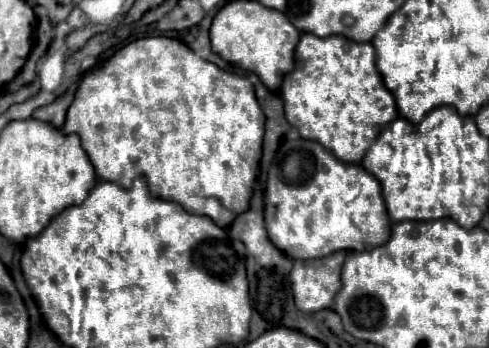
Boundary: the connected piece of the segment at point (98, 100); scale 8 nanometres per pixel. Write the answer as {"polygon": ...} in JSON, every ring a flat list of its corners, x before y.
{"polygon":[[143,37,143,39,135,39,131,43,127,43,125,47,117,49,105,63,95,65,91,69,85,71,77,91,75,91,75,99,67,111,67,119,63,125,63,133,65,135,79,135,83,149,87,151,93,167,95,167,95,175,97,179,105,179,105,181,113,181,113,183,121,183,127,181,127,177,135,179,135,177,147,177,149,183,149,191,155,197,161,199,169,199,175,201,179,205,183,205,183,209,187,209,189,213,195,215,205,215,209,219,215,221,215,225,219,227,229,227,231,221,243,213,249,207,249,199,253,193,253,187,257,179,259,159,262,156,263,143,263,125,265,125,265,115,261,105,257,103,253,85,247,77,229,73,219,69,215,63,209,63,201,57,197,57,185,43,177,41,177,39,169,39,169,37]]}

